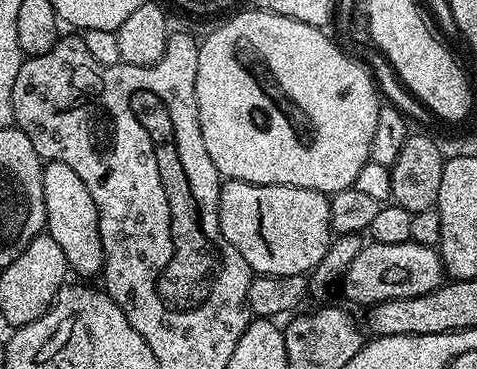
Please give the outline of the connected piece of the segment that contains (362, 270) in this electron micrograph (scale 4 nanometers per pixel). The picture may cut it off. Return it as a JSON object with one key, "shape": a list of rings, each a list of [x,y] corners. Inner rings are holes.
{"shape":[[[409,240],[405,243],[364,244],[363,250],[343,273],[341,286],[349,300],[362,307],[370,307],[389,299],[425,295],[444,281],[445,270],[438,248]]]}

